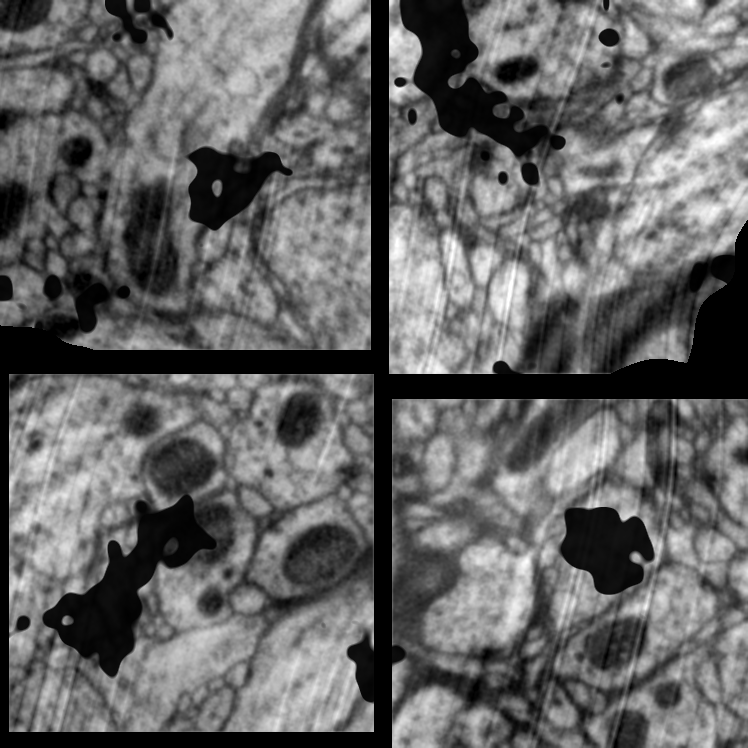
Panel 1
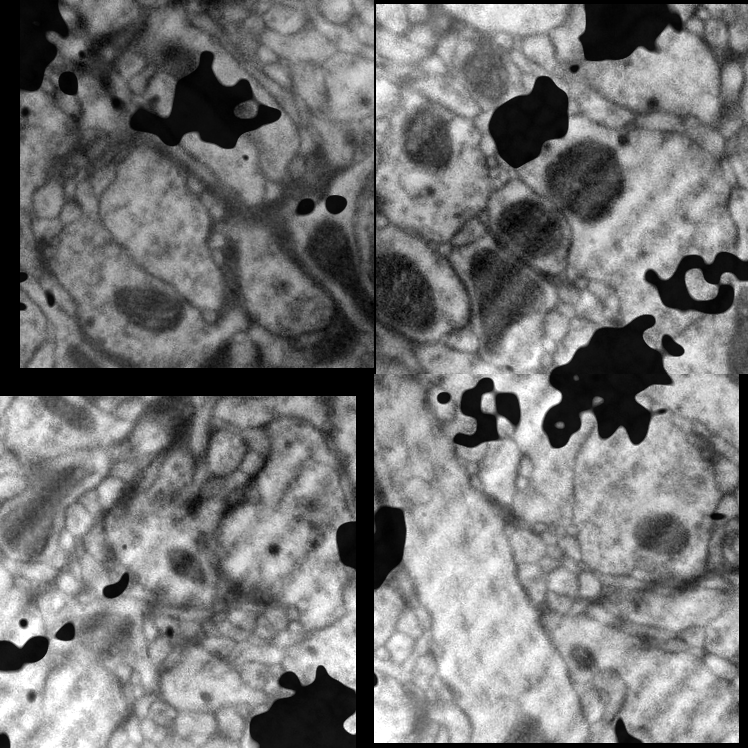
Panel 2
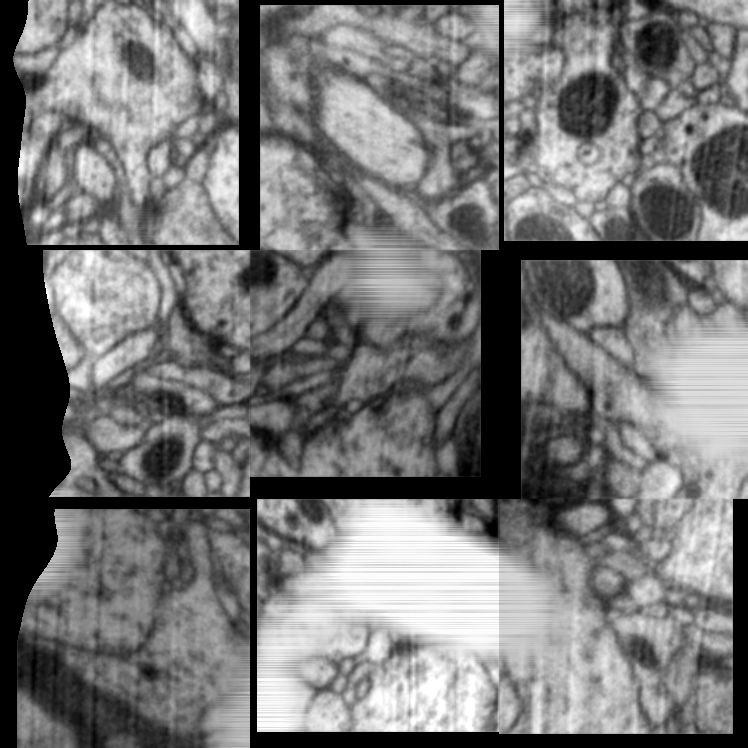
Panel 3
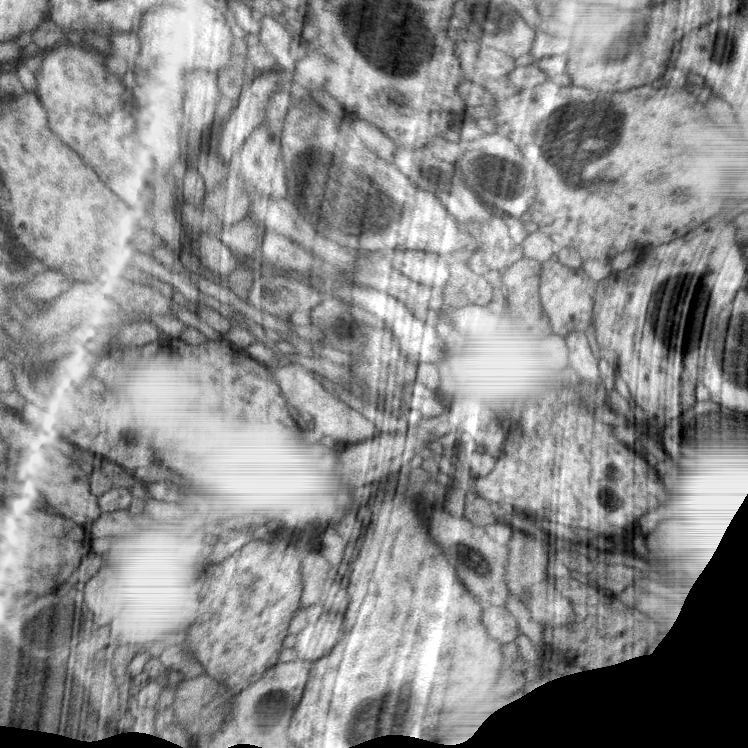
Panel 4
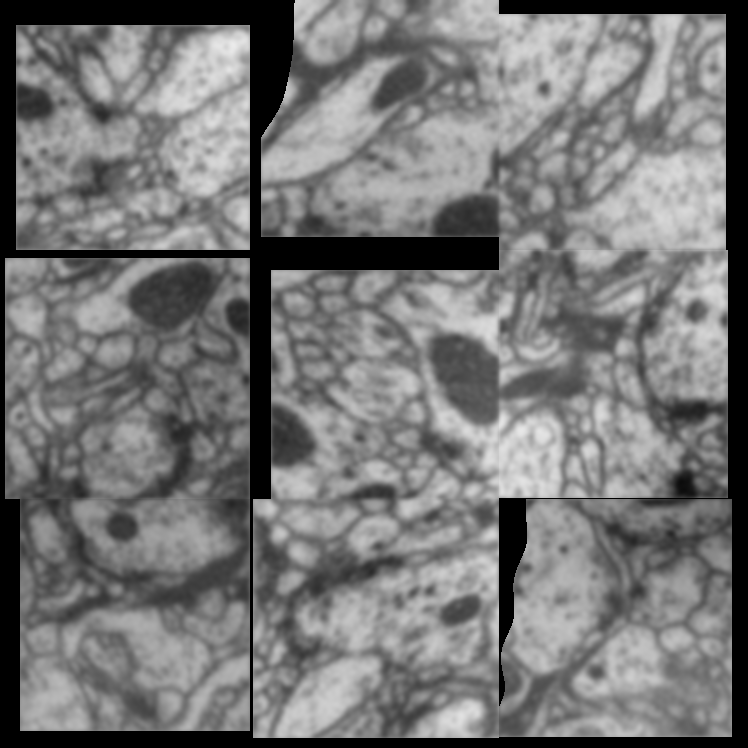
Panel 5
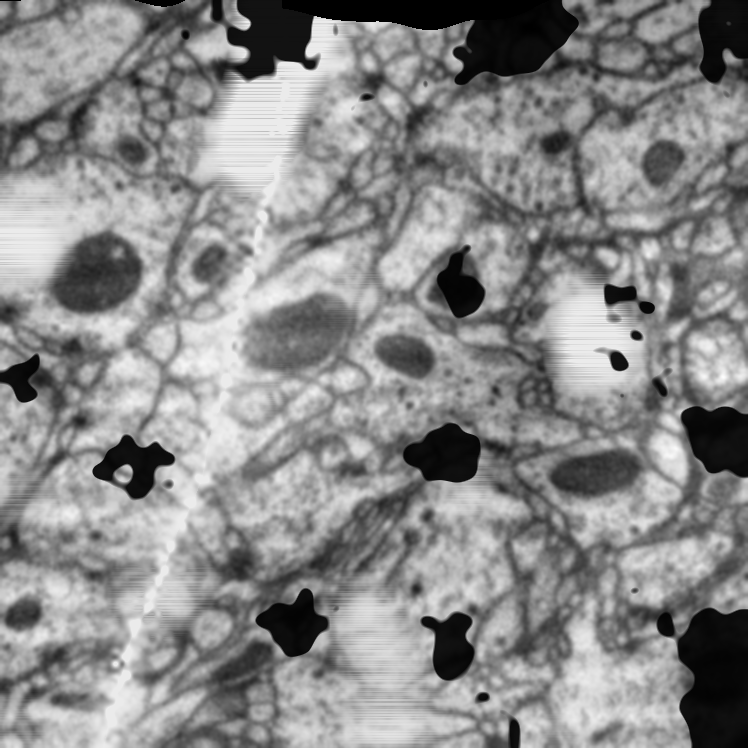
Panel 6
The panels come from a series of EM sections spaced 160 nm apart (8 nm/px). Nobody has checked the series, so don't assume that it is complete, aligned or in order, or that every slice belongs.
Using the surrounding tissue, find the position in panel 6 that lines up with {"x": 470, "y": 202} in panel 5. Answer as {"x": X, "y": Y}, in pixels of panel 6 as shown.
{"x": 84, "y": 248}

